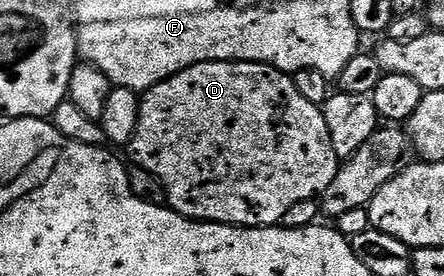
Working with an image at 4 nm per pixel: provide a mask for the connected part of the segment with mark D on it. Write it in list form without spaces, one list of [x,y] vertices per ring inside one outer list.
[[[200,63],[191,65],[175,73],[167,81],[150,87],[141,95],[141,112],[135,137],[127,148],[133,154],[133,163],[151,173],[161,183],[165,191],[165,203],[178,211],[183,217],[196,219],[203,223],[226,223],[228,227],[276,227],[284,220],[287,209],[299,205],[299,201],[317,199],[335,181],[339,160],[331,145],[331,133],[327,133],[325,112],[320,107],[311,105],[303,93],[299,93],[296,78],[292,74],[275,69],[266,63]]]

